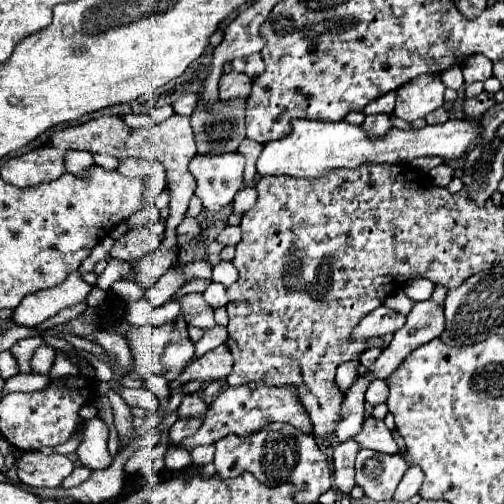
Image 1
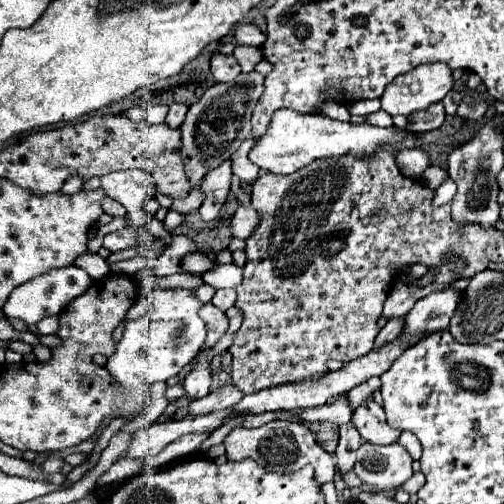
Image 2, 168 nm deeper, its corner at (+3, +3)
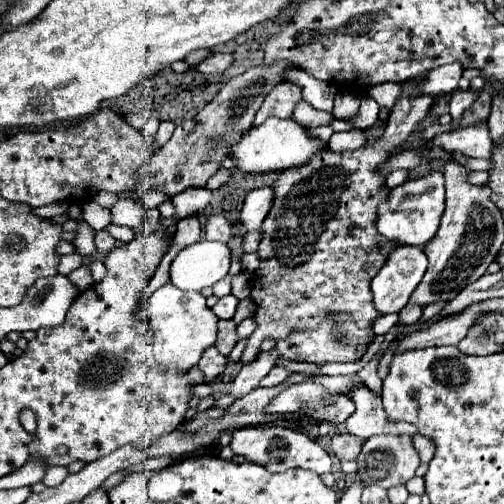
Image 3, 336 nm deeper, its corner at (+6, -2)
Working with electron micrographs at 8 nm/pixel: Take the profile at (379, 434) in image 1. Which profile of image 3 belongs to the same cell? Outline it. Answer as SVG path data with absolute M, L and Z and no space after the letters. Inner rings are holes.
M366 385L356 387L350 391L350 399L356 403L356 411L346 419L348 433L370 439L374 435L414 435L416 427L410 423L388 423L380 395L374 395Z

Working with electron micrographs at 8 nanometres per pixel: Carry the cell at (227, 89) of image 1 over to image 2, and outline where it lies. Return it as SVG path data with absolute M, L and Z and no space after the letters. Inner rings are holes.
M215 52L211 58L211 72L217 82L231 82L231 78L235 78L241 72L241 68L233 56Z

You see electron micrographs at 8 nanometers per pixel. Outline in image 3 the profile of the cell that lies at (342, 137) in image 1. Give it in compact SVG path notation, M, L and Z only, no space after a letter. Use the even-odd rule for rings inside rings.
M268 117L260 127L252 127L244 133L244 137L232 145L232 157L238 163L240 171L246 173L270 173L270 171L284 171L290 167L300 167L308 163L308 159L320 151L328 151L328 147L310 135L308 127L302 127L294 119L278 119Z

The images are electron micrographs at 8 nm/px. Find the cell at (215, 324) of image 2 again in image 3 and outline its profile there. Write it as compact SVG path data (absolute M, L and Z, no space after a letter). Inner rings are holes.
M218 321L218 339L216 339L216 349L222 355L228 355L232 347L236 345L236 323L234 321Z

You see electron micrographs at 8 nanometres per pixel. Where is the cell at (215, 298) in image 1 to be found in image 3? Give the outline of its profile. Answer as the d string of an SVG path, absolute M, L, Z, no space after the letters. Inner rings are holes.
M230 293L230 295L222 297L222 299L218 299L218 303L212 307L212 311L216 313L218 319L232 319L232 315L236 311L236 305L238 305L238 299Z

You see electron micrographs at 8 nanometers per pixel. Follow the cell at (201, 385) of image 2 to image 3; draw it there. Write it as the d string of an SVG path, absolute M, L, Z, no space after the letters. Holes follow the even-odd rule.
M210 347L210 349L202 355L202 359L200 359L200 363L198 363L198 367L200 367L202 375L204 375L204 383L212 383L212 381L224 371L226 363L228 363L228 359L226 359L224 355L220 355L214 347Z

